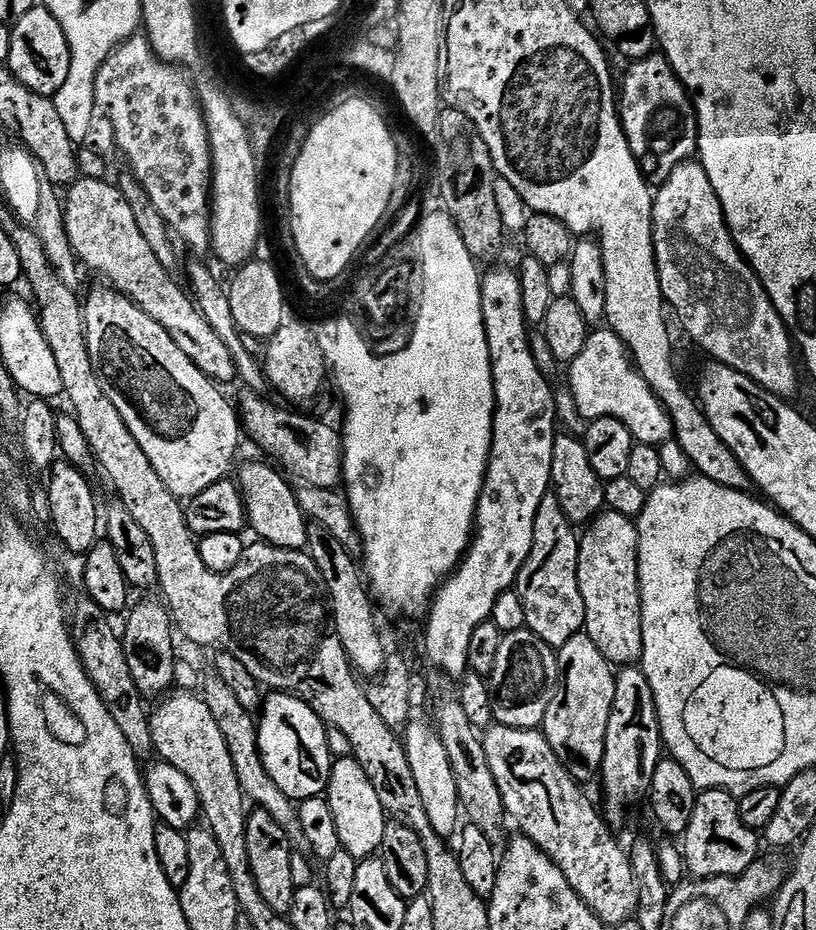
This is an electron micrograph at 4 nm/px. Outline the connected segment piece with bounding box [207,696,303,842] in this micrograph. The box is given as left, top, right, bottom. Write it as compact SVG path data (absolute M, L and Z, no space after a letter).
M233 697L224 700L207 701L208 706L218 724L222 737L226 742L228 752L235 766L235 774L239 782L240 791L250 801L254 800L257 807L268 813L275 824L284 829L287 839L292 842L302 841L303 834L297 820L297 809L293 801L288 800L281 791L273 784L273 780L266 774L264 763L260 758L260 751L256 742L257 729L253 717L244 711Z

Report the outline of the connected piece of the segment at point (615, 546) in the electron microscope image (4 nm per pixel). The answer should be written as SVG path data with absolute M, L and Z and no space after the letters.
M611 510L601 511L580 536L576 577L584 603L584 628L612 666L632 664L635 660L637 663L644 654L638 578L639 537L629 517Z

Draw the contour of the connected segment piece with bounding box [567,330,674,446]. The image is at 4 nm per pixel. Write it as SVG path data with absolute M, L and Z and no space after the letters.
M611 330L593 331L582 354L572 360L568 372L568 384L572 387L572 400L584 422L601 420L609 416L621 420L630 430L636 444L660 446L674 436L672 419L654 390L646 382L628 354L628 348Z

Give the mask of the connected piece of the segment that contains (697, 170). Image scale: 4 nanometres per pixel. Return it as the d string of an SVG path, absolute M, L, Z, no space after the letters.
M699 162L679 164L659 188L660 193L657 191L652 201L652 237L665 305L676 311L681 326L713 356L715 363L748 376L765 390L776 388L777 397L787 397L792 388L792 352L794 356L790 333L773 309L763 282L733 242L706 170Z

